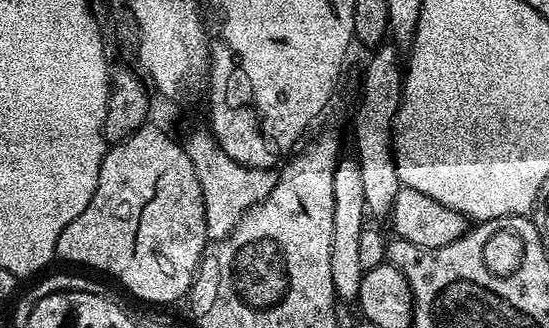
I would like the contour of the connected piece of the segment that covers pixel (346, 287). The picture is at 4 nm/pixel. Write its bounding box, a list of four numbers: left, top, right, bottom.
[331,156,367,303]

